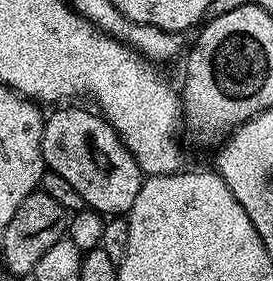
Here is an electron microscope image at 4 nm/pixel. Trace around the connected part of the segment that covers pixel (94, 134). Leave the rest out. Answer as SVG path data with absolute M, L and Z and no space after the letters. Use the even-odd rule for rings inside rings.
M61 107L47 114L42 124L42 156L47 168L60 173L60 177L84 197L89 210L103 217L125 216L132 209L144 178L134 155L101 114L82 107Z

